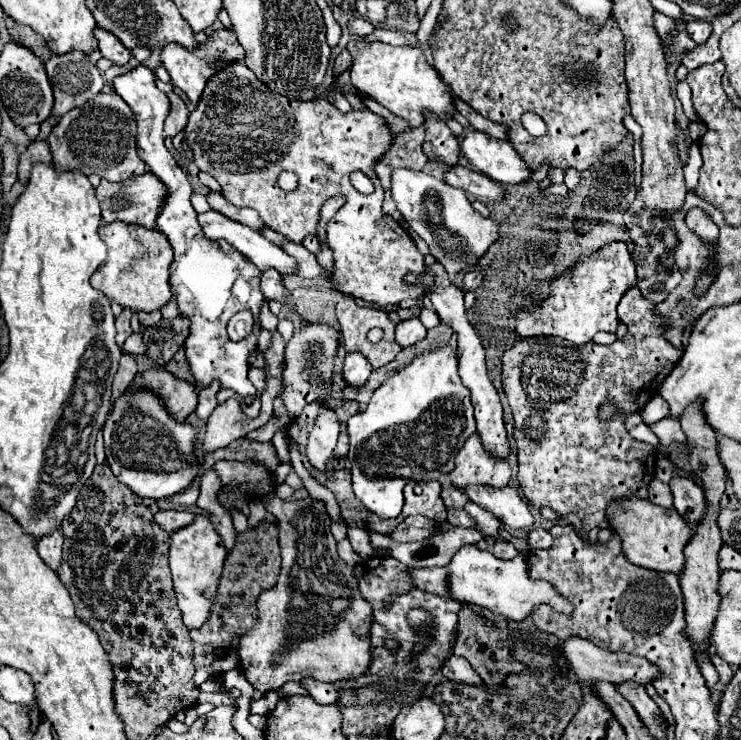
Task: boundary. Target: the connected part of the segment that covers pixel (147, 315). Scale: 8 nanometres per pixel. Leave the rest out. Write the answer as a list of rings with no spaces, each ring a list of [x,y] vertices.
[[[139,312],[139,322],[141,322],[141,328],[149,328],[149,326],[155,326],[157,322],[161,320],[161,312]]]

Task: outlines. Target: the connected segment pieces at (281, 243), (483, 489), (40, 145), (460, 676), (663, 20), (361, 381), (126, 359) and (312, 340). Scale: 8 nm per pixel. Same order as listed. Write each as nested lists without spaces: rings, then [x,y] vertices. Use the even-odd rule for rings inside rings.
[[[261,228],[261,234],[269,240],[269,242],[273,242],[273,244],[277,244],[279,248],[283,248],[289,256],[293,256],[293,258],[297,258],[297,276],[301,276],[301,278],[315,278],[315,276],[323,276],[323,272],[321,272],[321,268],[319,268],[319,264],[317,264],[317,260],[315,260],[315,254],[311,254],[303,244],[295,244],[295,242],[291,242],[289,238],[285,238],[283,234],[279,234],[279,232],[275,232],[275,230],[271,230],[271,228]]]
[[[465,486],[461,488],[475,504],[487,508],[493,512],[505,528],[515,530],[527,530],[533,524],[533,516],[525,504],[525,500],[519,496],[517,490],[511,486],[495,488],[495,486]]]
[[[31,142],[29,148],[21,154],[21,162],[19,162],[19,180],[23,184],[29,182],[31,176],[31,168],[35,164],[51,164],[51,152],[47,142]]]
[[[451,656],[443,664],[441,672],[447,680],[459,680],[465,684],[483,684],[483,680],[477,676],[477,672],[471,668],[471,664],[461,656]]]
[[[655,10],[653,20],[655,20],[655,30],[659,34],[661,46],[667,48],[665,50],[667,56],[679,58],[681,54],[685,54],[689,48],[695,46],[695,42],[687,34],[687,20],[685,18],[673,20],[673,18],[669,18],[669,16]]]
[[[353,352],[353,354],[345,356],[345,360],[343,360],[343,378],[349,386],[353,386],[353,388],[365,386],[369,374],[371,374],[371,368],[369,368],[369,362],[365,360],[365,356],[361,356],[359,352]]]
[[[123,354],[121,358],[121,364],[119,364],[119,370],[117,370],[117,376],[113,380],[113,396],[111,396],[111,408],[115,406],[115,400],[119,400],[123,396],[123,392],[127,390],[127,386],[131,384],[131,380],[135,378],[137,374],[137,364],[135,364],[135,358],[131,354]]]
[[[313,322],[313,328],[301,328],[293,334],[291,342],[285,348],[285,360],[287,360],[287,368],[285,368],[285,384],[287,384],[287,392],[285,392],[285,406],[289,410],[291,416],[299,416],[303,406],[309,402],[325,402],[329,396],[329,388],[331,388],[331,376],[333,376],[333,358],[337,356],[337,350],[341,346],[339,338],[337,338],[337,330],[327,326],[325,322]]]

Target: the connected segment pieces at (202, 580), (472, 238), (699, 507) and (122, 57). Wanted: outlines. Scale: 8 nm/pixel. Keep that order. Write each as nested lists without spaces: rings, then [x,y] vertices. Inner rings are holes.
[[[197,514],[189,526],[179,528],[171,534],[169,570],[173,576],[173,588],[177,594],[179,608],[183,612],[183,622],[187,628],[199,628],[207,620],[213,596],[217,592],[217,580],[221,576],[225,556],[227,550],[223,546],[223,540],[211,524],[211,518],[205,514]]]
[[[395,168],[391,174],[391,198],[407,224],[429,244],[431,256],[435,256],[449,274],[473,270],[491,240],[497,238],[499,226],[495,220],[481,218],[461,188],[453,188],[427,172]]]
[[[673,478],[669,486],[675,498],[675,510],[685,516],[687,522],[697,524],[705,516],[705,494],[701,486],[691,478]]]
[[[95,28],[95,38],[99,40],[99,50],[101,50],[103,58],[107,58],[107,60],[111,60],[113,64],[119,64],[119,66],[129,62],[131,52],[111,32]]]

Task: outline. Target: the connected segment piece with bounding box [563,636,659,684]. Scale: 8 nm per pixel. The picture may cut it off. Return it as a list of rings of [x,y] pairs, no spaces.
[[[569,636],[567,640],[563,640],[563,654],[565,654],[567,666],[573,668],[573,672],[581,680],[607,680],[611,684],[633,680],[633,682],[639,682],[639,684],[647,684],[647,682],[651,682],[653,678],[659,676],[657,666],[649,664],[645,658],[641,658],[641,656],[629,656],[625,652],[615,654],[615,652],[597,648],[595,644],[591,644],[585,638],[579,638],[579,636]]]

